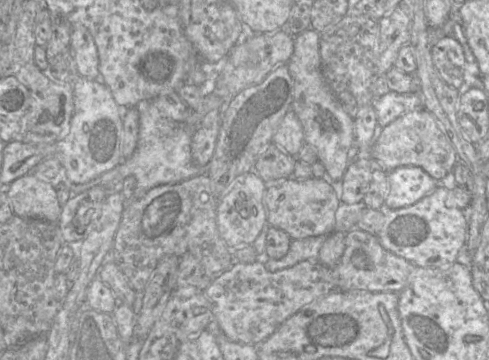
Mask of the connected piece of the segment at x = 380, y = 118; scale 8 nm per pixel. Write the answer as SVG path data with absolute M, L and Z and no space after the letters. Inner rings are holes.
M390 90L387 94L374 98L372 106L380 128L386 127L398 117L424 108L422 97L418 91L398 93Z

